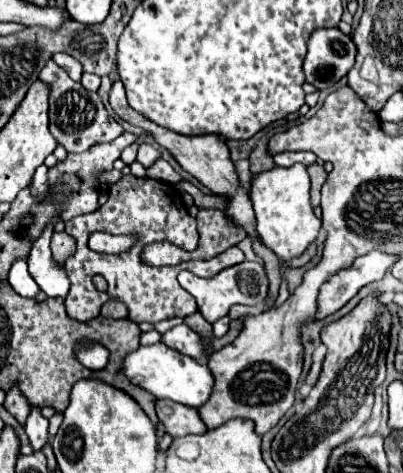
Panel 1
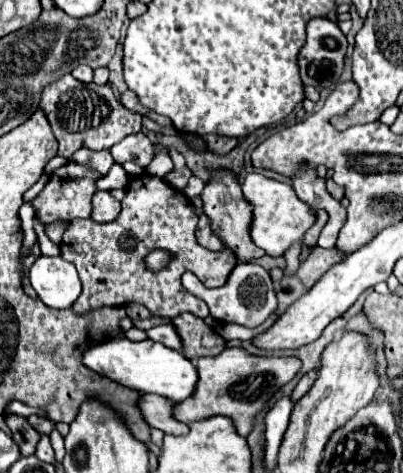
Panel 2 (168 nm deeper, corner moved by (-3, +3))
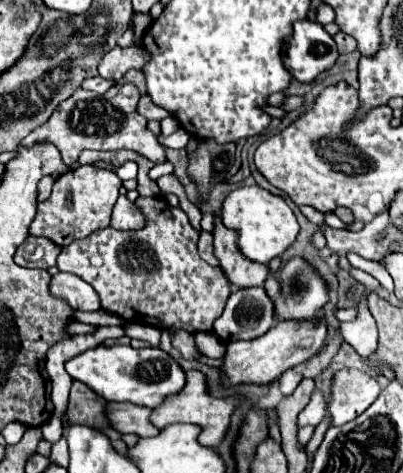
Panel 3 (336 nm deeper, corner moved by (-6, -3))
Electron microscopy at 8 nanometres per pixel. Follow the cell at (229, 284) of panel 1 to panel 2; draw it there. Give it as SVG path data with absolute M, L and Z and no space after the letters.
M249 261L237 263L235 269L231 271L227 283L221 287L215 287L215 289L205 287L191 271L187 271L187 273L183 273L183 287L207 303L213 319L239 323L239 325L251 327L251 329L263 325L265 319L277 309L277 295L273 289L273 279L271 279L269 271L263 269L259 263L249 263Z

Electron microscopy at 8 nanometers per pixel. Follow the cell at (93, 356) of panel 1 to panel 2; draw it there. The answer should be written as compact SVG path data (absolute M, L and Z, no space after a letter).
M109 339L101 345L95 345L87 349L83 355L83 363L93 369L95 373L109 377L113 381L119 381L121 385L127 385L139 393L155 393L161 397L167 397L175 403L181 403L189 399L195 393L197 387L197 367L179 351L173 351L165 345L159 345L151 339L133 343L129 339Z

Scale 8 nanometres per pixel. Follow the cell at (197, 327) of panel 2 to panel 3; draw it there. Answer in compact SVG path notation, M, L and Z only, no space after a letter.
M168 331L172 335L172 347L184 357L184 359L190 359L194 361L196 357L200 357L200 353L196 351L196 343L194 343L194 337L186 331Z

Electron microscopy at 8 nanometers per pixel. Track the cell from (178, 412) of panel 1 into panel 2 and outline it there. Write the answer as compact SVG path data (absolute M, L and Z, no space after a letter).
M143 395L139 399L139 407L143 409L143 415L147 417L147 423L153 425L155 429L161 429L161 431L171 433L171 435L183 435L189 429L187 423L181 423L181 421L175 419L175 415L173 415L175 403L165 399L165 397Z

